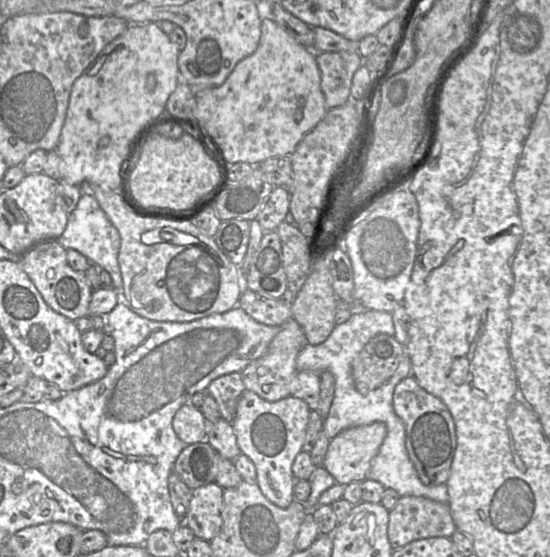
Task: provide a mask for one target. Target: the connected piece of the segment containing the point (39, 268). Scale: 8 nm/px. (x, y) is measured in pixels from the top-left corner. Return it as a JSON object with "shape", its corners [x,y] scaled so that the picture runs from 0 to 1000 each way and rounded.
{"shape":[[[105,431],[84,433],[64,438],[49,456],[33,460],[33,474],[98,558],[133,576],[147,569],[165,569],[171,591],[193,594],[193,566],[164,566],[167,521],[158,508],[155,490],[127,479],[122,469],[122,447]]]}

